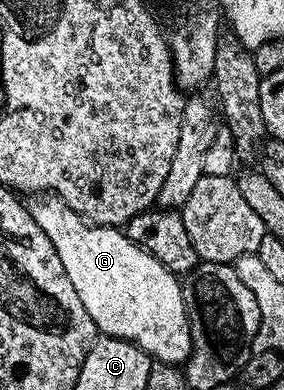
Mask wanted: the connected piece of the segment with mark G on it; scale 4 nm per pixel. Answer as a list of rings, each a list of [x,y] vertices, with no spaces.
[[[50,193],[32,199],[35,200],[30,200],[29,210],[33,221],[37,221],[45,237],[53,241],[53,249],[57,249],[57,257],[61,257],[61,265],[65,265],[65,273],[69,273],[69,281],[73,281],[73,289],[77,289],[81,305],[85,305],[85,313],[93,317],[96,332],[135,343],[152,360],[160,363],[186,364],[191,355],[191,316],[184,284],[176,275],[165,269],[165,265],[161,265],[161,261],[157,261],[157,257],[150,255],[144,247],[138,247],[120,228],[88,223],[76,211],[69,209],[65,201]]]

